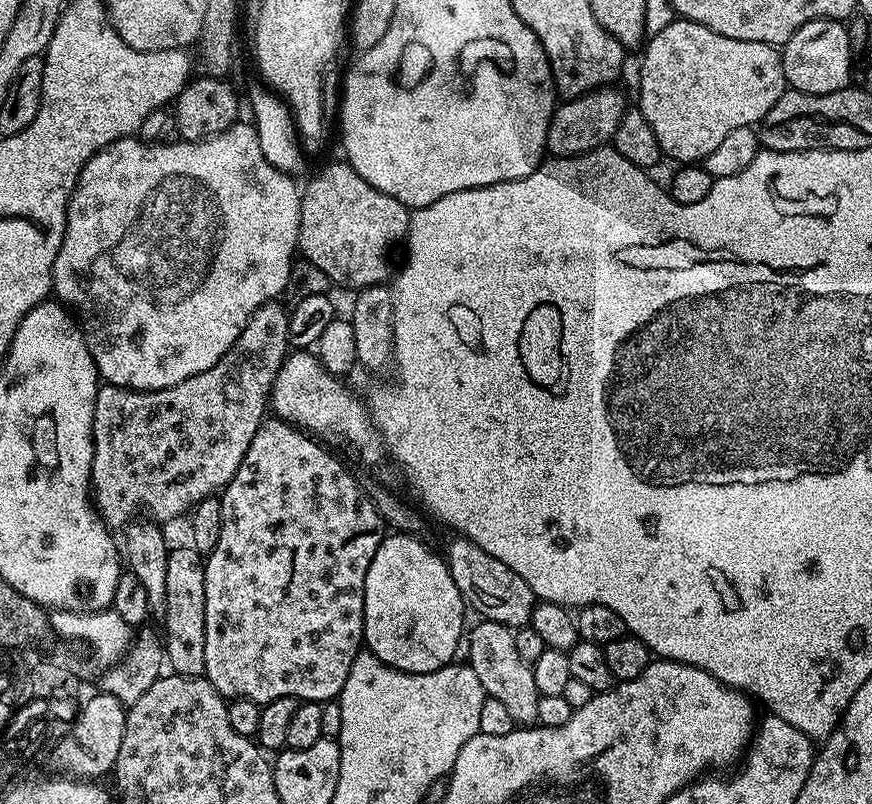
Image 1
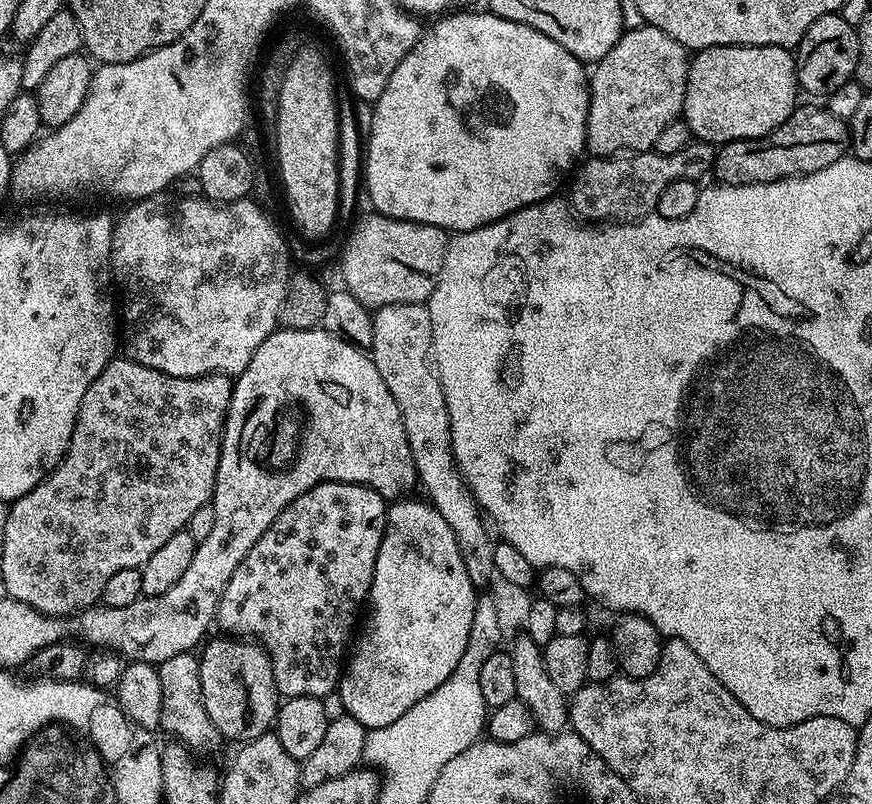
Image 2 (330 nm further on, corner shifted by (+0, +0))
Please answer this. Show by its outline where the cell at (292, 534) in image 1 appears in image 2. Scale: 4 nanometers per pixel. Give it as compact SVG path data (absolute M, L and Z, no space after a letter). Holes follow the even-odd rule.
M336 480L321 482L294 498L294 502L274 518L266 534L254 542L250 554L246 554L234 574L230 574L230 582L226 582L217 604L215 627L232 638L251 638L264 649L272 663L276 690L281 697L322 697L337 691L346 649L361 615L360 603L367 601L372 585L385 515L386 501L374 490L361 484L340 484Z

